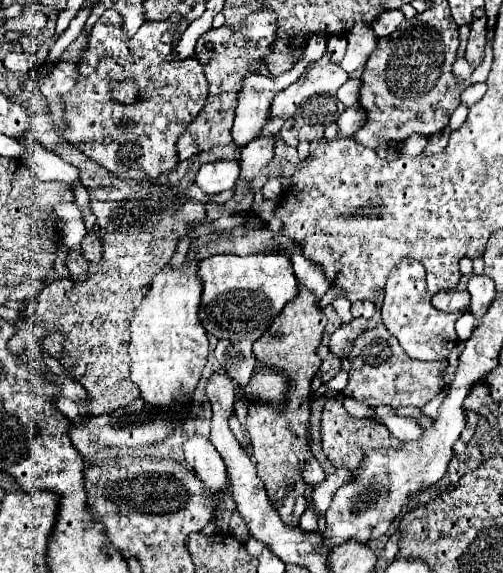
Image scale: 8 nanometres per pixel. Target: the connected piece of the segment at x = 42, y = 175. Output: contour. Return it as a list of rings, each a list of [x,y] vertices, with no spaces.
[[[32,133],[24,135],[20,141],[26,145],[26,151],[28,151],[26,163],[34,169],[34,173],[40,181],[56,181],[56,183],[64,183],[64,185],[74,185],[80,181],[78,169],[74,165],[66,163],[64,159],[60,159],[56,153],[46,151],[32,137]]]

